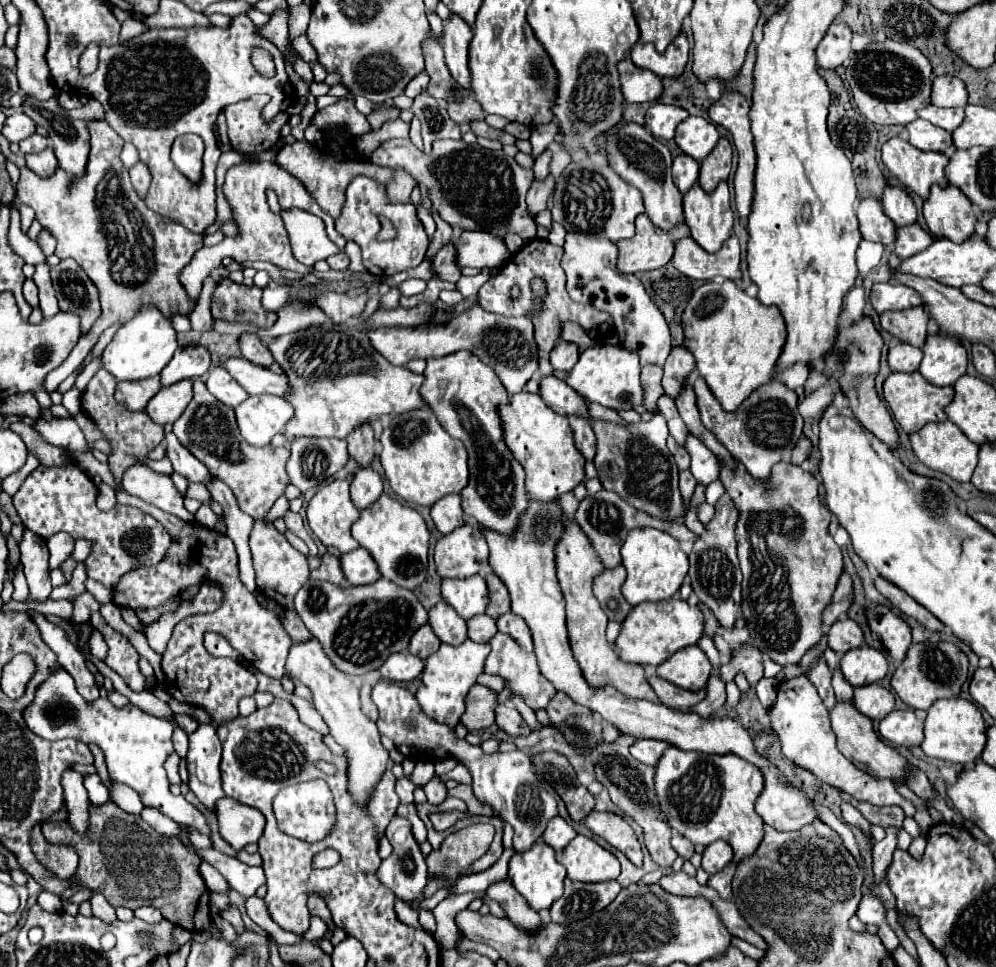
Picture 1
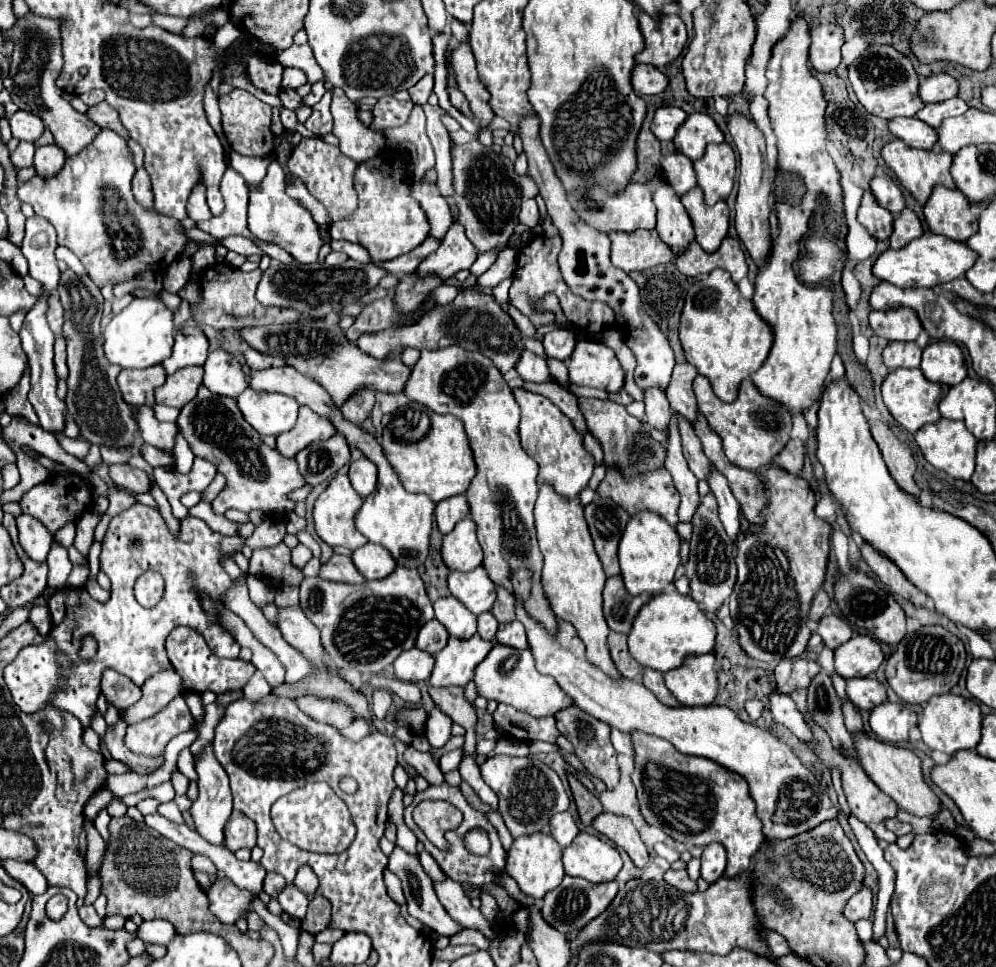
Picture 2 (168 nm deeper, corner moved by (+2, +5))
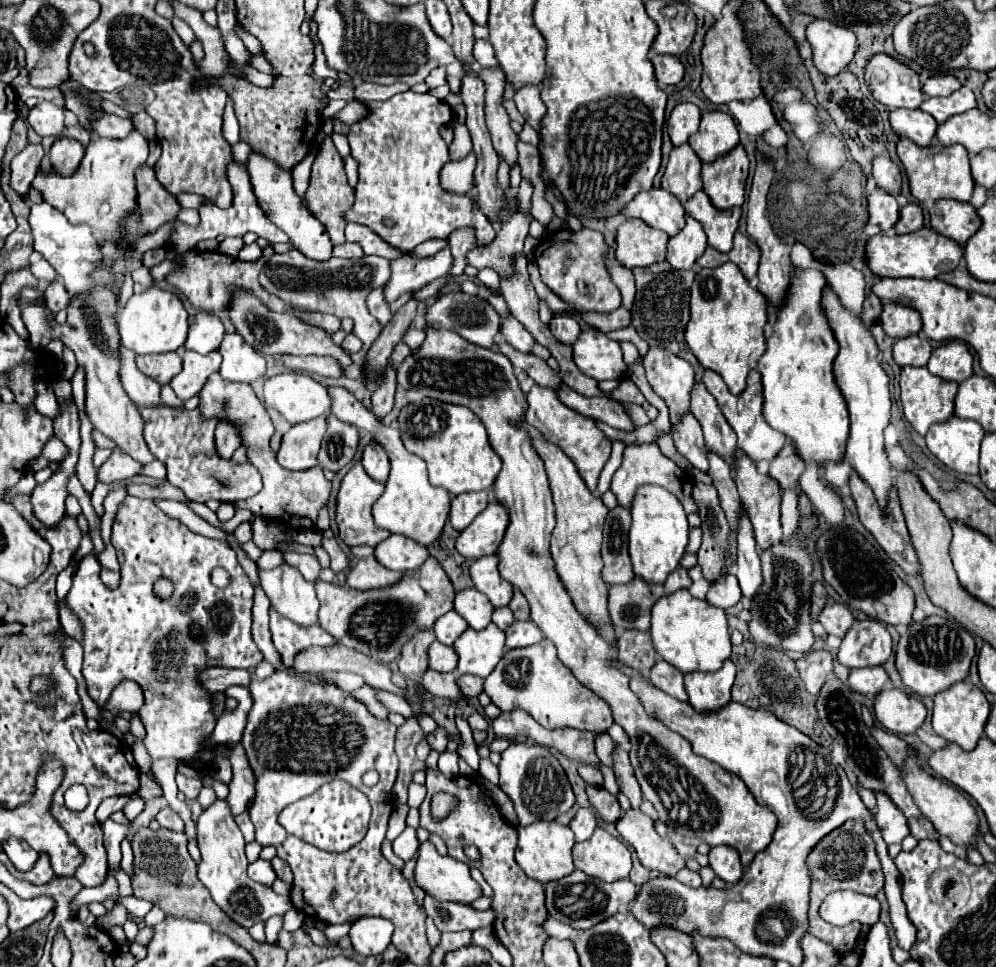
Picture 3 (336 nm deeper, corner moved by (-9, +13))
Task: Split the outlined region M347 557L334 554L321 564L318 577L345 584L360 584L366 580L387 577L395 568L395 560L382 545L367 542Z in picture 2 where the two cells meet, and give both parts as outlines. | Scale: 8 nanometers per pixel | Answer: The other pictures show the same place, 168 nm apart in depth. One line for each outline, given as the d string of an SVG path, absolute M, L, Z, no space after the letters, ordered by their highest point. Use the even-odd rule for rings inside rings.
M367 542L352 553L350 559L365 580L387 577L396 568L395 560L382 545Z
M334 554L327 563L321 564L318 577L329 581L345 584L360 584L366 581L357 568L353 565L353 560L344 555Z

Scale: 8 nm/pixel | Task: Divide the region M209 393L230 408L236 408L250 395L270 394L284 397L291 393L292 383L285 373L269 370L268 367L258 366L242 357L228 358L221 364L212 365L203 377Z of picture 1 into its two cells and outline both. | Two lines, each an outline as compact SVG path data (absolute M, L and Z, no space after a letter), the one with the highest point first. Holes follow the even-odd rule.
M242 357L228 358L221 364L249 395L270 394L284 397L291 393L292 383L285 373L258 366Z
M222 364L212 365L203 379L209 393L230 408L235 409L250 396Z

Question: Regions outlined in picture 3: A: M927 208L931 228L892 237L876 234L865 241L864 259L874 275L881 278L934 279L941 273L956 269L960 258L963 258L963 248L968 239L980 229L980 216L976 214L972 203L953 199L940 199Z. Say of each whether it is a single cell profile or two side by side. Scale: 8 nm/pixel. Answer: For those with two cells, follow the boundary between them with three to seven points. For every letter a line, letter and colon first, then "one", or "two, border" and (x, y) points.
A: two, border (931, 228), (940, 235), (951, 239), (962, 248)

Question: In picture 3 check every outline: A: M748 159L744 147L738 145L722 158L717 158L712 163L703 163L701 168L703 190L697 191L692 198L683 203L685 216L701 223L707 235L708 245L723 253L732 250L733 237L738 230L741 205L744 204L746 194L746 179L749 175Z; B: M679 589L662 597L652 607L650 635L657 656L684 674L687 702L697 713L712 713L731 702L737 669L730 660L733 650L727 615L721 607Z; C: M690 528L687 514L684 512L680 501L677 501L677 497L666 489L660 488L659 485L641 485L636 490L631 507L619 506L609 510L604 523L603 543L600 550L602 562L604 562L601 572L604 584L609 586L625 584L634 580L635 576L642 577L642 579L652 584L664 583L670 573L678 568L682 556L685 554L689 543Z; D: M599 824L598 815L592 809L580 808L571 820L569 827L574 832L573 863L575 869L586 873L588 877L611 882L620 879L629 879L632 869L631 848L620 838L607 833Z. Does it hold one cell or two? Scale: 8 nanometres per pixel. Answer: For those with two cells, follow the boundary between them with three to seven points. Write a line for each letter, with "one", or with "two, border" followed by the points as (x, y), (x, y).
A: two, border (703, 190), (709, 200), (721, 210), (736, 206), (740, 207)
B: two, border (729, 660), (727, 659), (721, 668), (714, 671), (696, 670), (684, 674)
C: two, border (629, 508), (628, 556), (635, 575)
D: two, border (598, 825), (586, 840), (576, 842)

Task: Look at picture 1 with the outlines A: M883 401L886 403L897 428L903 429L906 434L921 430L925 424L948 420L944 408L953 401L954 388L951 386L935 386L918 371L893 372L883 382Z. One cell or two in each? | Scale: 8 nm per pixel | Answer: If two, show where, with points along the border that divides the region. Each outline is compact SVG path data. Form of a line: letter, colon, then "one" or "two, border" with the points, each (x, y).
A: one

